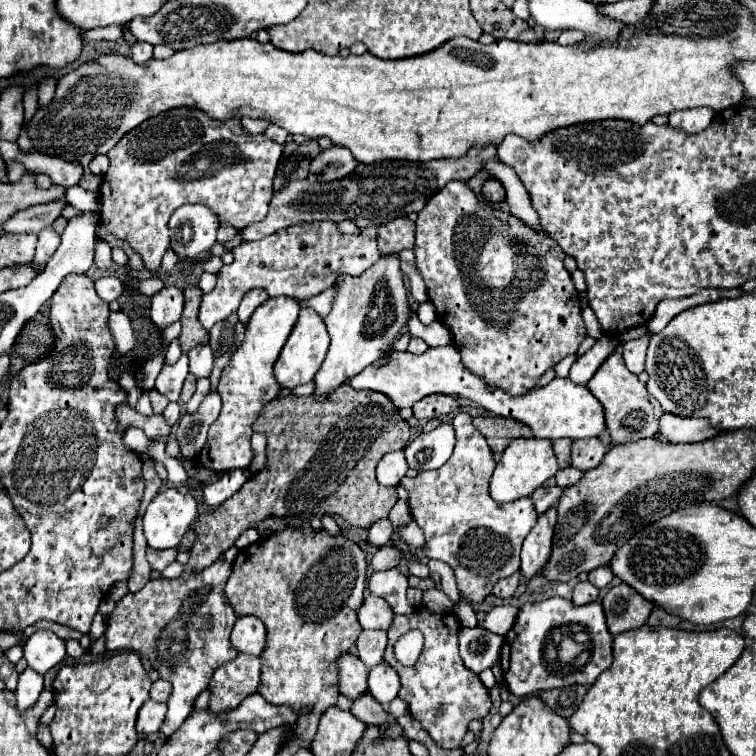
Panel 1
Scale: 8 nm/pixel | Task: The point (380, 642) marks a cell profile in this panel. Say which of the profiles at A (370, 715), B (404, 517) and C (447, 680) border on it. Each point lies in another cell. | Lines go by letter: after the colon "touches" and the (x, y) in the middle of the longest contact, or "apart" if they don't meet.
A: apart
B: apart
C: touches (386, 646)

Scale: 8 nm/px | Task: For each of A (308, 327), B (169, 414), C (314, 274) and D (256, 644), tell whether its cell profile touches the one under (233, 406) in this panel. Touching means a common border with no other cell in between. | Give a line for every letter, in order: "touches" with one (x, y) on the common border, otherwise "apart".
A: touches (281, 349)
B: apart
C: touches (286, 296)
D: apart

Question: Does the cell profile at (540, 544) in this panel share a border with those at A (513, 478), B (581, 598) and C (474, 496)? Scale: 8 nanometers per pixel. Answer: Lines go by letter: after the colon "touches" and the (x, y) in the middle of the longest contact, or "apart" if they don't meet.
A: apart
B: apart
C: touches (523, 541)

